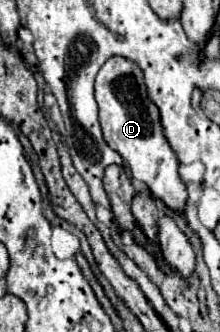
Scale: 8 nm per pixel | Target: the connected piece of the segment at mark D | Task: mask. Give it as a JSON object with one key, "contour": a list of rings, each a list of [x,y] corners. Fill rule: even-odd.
{"contour":[[[111,57],[97,73],[95,99],[107,145],[123,157],[123,163],[129,167],[133,179],[143,181],[155,199],[163,201],[171,211],[181,215],[187,203],[187,189],[177,173],[177,157],[163,137],[159,111],[151,105],[151,101],[147,101],[141,69],[123,57]]]}

